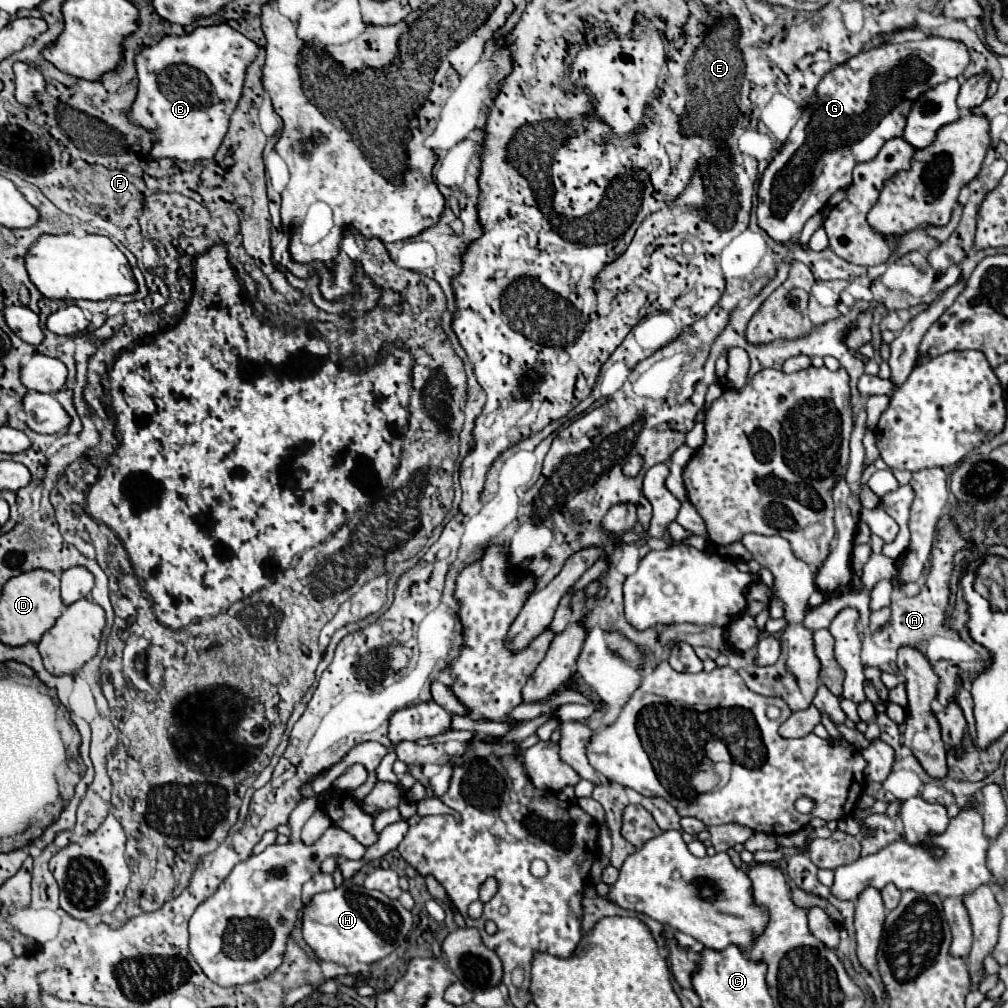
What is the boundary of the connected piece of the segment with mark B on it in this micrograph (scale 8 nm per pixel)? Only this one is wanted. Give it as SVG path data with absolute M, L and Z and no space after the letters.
M225 22L215 26L199 26L183 36L163 36L155 46L141 48L135 54L135 68L139 78L137 98L131 104L127 118L129 122L135 122L137 126L155 134L155 142L149 154L153 158L173 158L187 164L213 160L227 134L229 116L241 98L245 70L257 56L257 50L257 44Z

